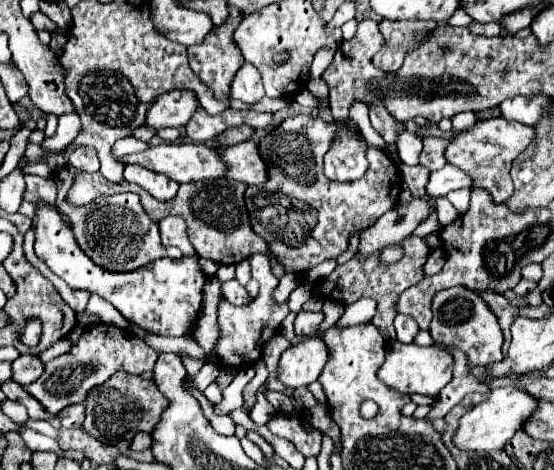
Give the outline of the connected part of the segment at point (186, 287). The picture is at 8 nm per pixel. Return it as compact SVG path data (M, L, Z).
M45 202L35 204L33 230L35 230L35 254L71 288L99 294L103 300L111 302L127 320L159 336L183 336L189 332L191 324L195 324L203 302L201 292L207 282L207 276L203 274L197 256L193 258L183 256L181 260L163 258L139 270L117 274L99 268L83 254L83 250L75 242L71 226L63 222L55 206Z

